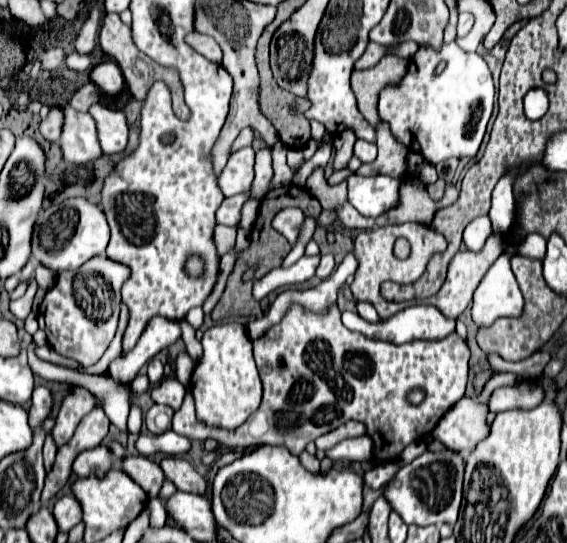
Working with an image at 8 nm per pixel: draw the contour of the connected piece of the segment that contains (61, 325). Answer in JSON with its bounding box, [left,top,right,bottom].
[44,256,128,366]

